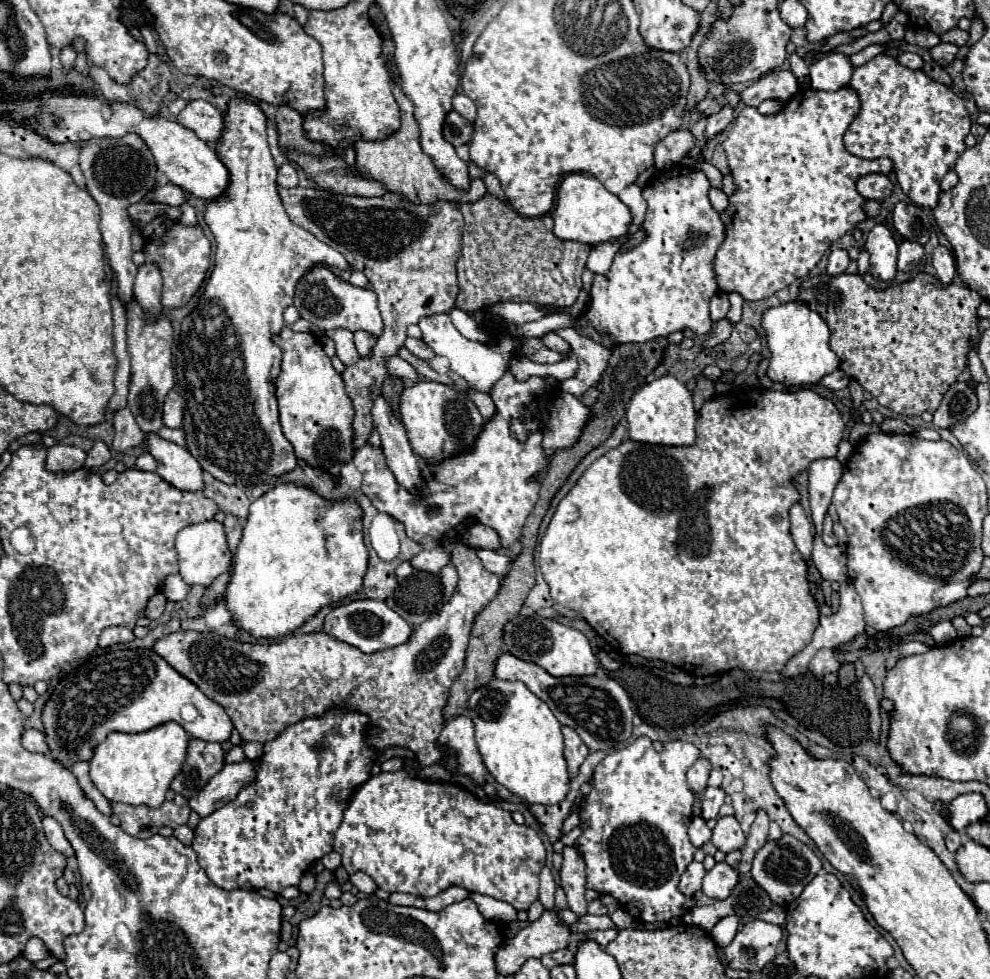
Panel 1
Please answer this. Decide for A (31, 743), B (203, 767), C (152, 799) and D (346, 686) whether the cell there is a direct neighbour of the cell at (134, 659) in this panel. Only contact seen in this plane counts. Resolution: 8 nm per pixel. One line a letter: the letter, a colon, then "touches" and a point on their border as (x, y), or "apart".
A: touches (45, 742)
B: touches (206, 740)
C: touches (142, 731)
D: touches (195, 685)

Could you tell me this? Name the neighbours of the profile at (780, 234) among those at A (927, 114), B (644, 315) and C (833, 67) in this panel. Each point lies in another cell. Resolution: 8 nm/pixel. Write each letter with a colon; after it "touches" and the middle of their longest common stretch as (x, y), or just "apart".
A: touches (848, 128)
B: touches (716, 251)
C: touches (828, 90)

